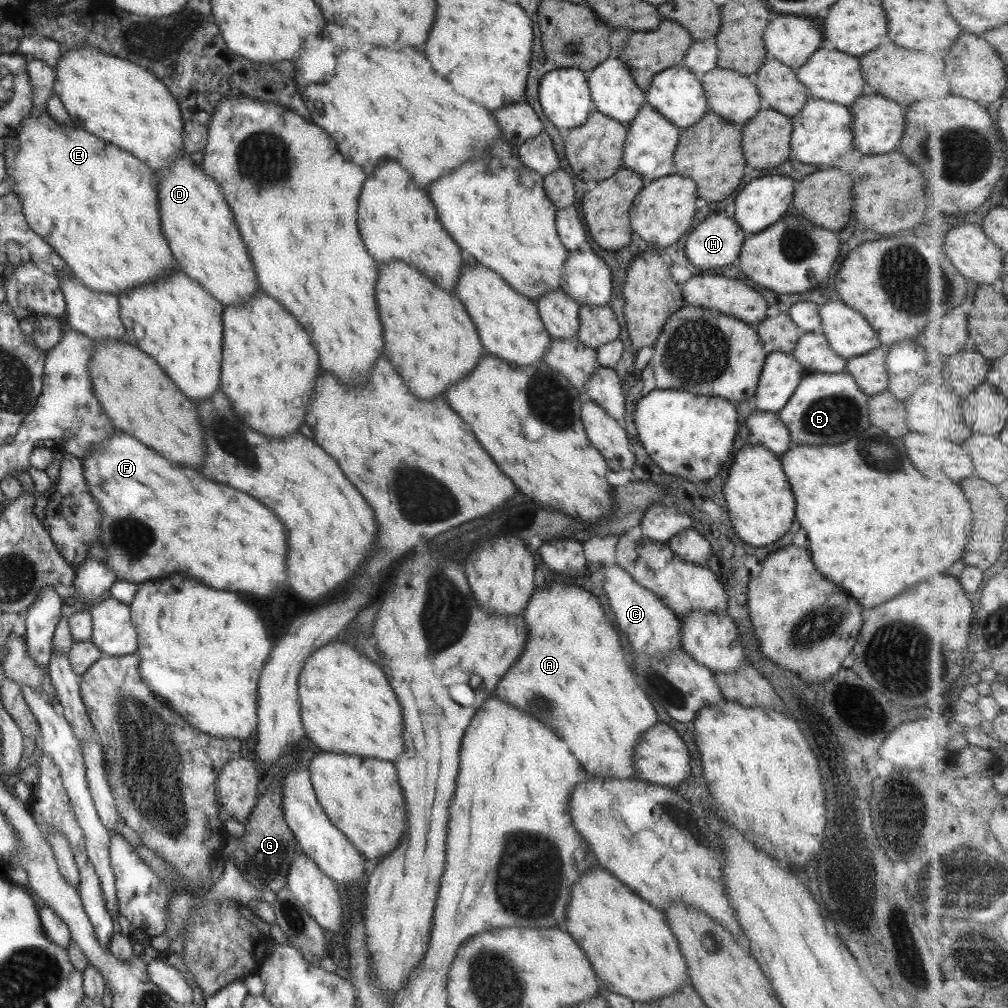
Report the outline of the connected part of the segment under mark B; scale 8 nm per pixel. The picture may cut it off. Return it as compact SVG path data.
M815 372L803 375L785 402L785 406L776 413L789 431L791 440L809 446L823 444L841 444L861 430L869 428L868 395L861 392L857 383L846 373L826 374Z

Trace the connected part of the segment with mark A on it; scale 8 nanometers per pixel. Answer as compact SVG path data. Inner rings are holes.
M554 581L545 582L542 589L538 589L535 586L533 594L529 596L527 605L523 608L523 612L521 612L521 618L525 621L525 648L521 650L521 654L517 656L517 660L513 662L513 666L497 681L493 695L497 696L497 700L504 701L505 704L513 704L515 708L519 708L522 712L525 712L525 715L540 721L551 732L557 734L567 744L567 748L571 750L571 755L574 756L589 779L592 777L596 777L599 780L603 778L636 779L633 757L631 755L634 754L634 749L640 736L658 723L657 714L653 709L653 705L651 705L651 700L649 700L648 696L645 695L633 680L631 668L627 661L628 656L621 651L620 634L615 631L616 627L612 619L603 613L599 601L590 592L579 586Z

